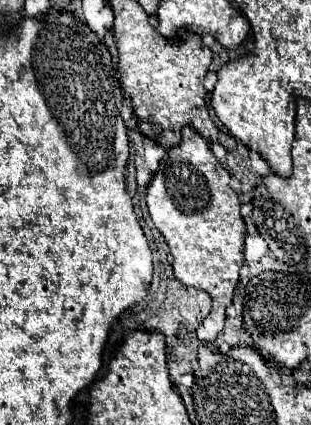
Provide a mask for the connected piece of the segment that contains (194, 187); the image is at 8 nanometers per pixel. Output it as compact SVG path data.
M187 125L181 129L181 143L167 149L167 155L159 161L159 169L147 185L145 201L173 255L175 277L185 285L207 291L213 299L211 313L197 327L197 337L211 343L223 331L225 309L231 305L243 265L245 223L239 213L239 195L231 189L231 175L215 159L207 141Z

